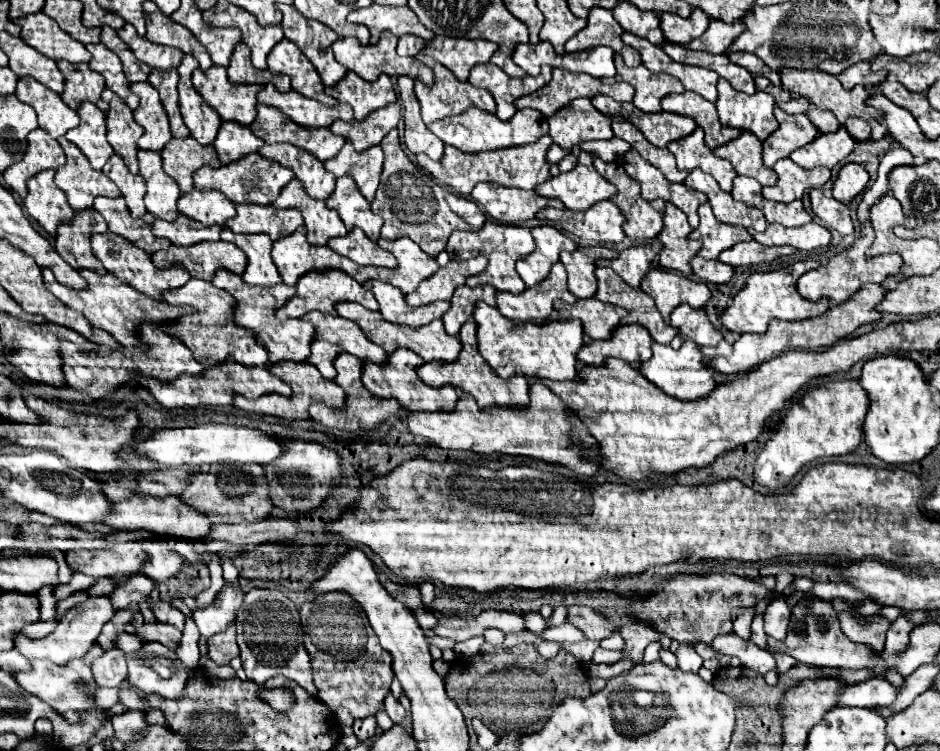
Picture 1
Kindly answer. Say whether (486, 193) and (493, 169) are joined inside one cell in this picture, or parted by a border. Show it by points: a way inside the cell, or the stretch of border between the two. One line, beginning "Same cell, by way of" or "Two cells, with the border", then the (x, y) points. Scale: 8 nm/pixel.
Two cells, with the border (469, 197), (469, 195), (472, 193), (472, 190), (476, 187), (476, 184), (479, 183), (494, 183), (500, 186), (519, 188), (524, 190), (534, 189)

